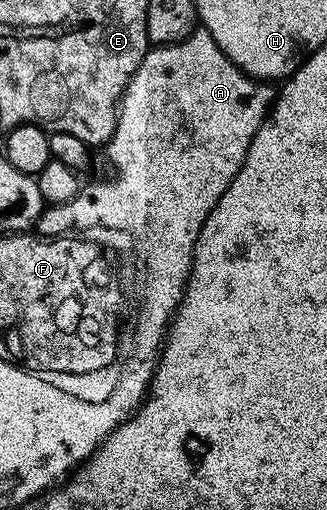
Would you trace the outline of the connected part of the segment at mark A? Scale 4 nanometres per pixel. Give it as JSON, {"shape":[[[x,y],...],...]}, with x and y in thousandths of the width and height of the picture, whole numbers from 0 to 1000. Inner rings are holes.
{"shape":[[[602,59],[584,63],[566,78],[547,78],[541,86],[492,86],[486,90],[456,92],[453,102],[434,114],[422,137],[391,157],[391,167],[379,178],[379,188],[367,194],[367,218],[355,224],[355,253],[349,263],[330,275],[324,296],[330,296],[330,314],[343,320],[343,329],[355,335],[355,345],[333,353],[294,353],[284,361],[260,359],[245,376],[214,396],[199,400],[162,400],[138,406],[122,425],[110,431],[107,453],[135,467],[168,467],[174,463],[205,463],[232,459],[242,447],[333,447],[343,455],[370,455],[379,463],[394,463],[398,482],[410,490],[428,492],[428,502],[453,516],[453,533],[563,533],[581,539],[587,533],[587,500],[593,482],[606,475],[606,459],[642,427],[642,412],[667,404],[667,388],[691,380],[691,365],[728,341],[752,302],[765,294],[765,278],[777,278],[777,263],[801,247],[801,239],[820,229],[820,216],[838,202],[838,173],[820,161],[798,161],[771,155],[752,147],[716,122],[691,114],[691,106],[654,82],[654,75],[639,63]]]}

